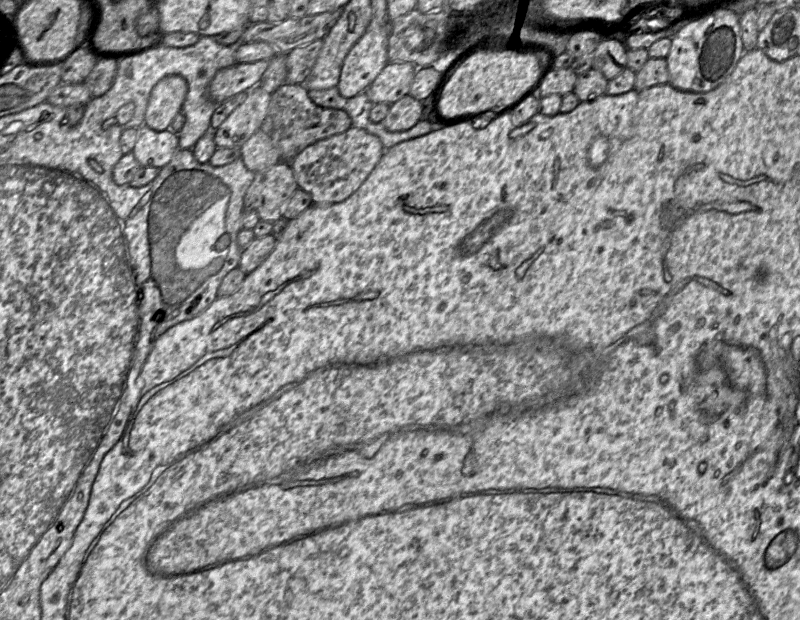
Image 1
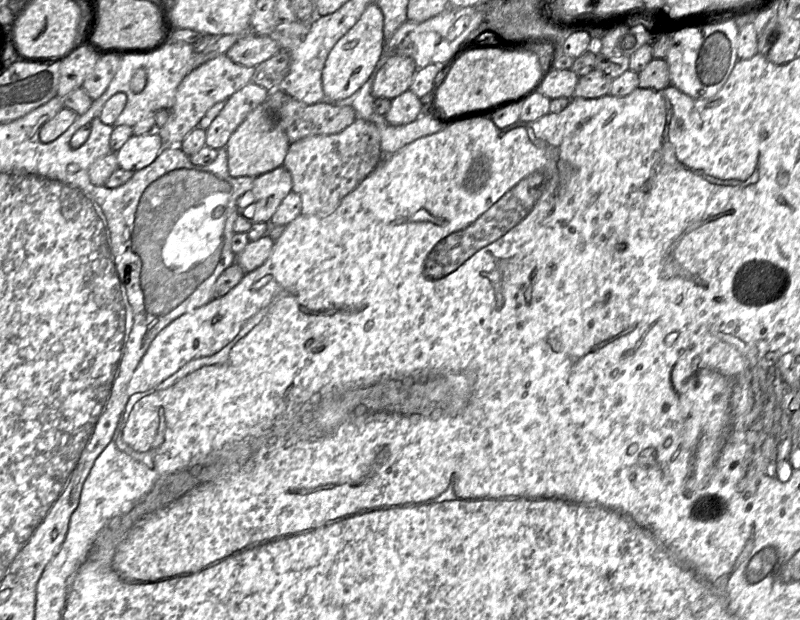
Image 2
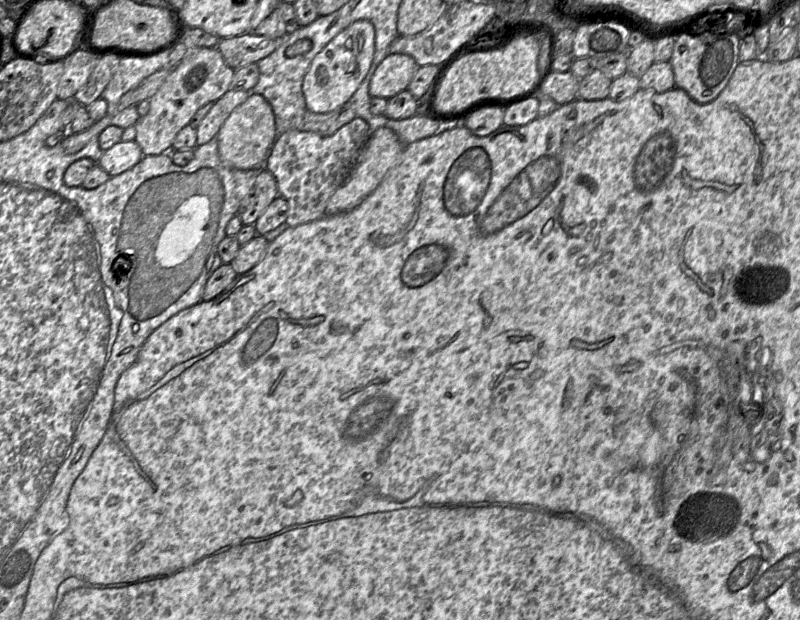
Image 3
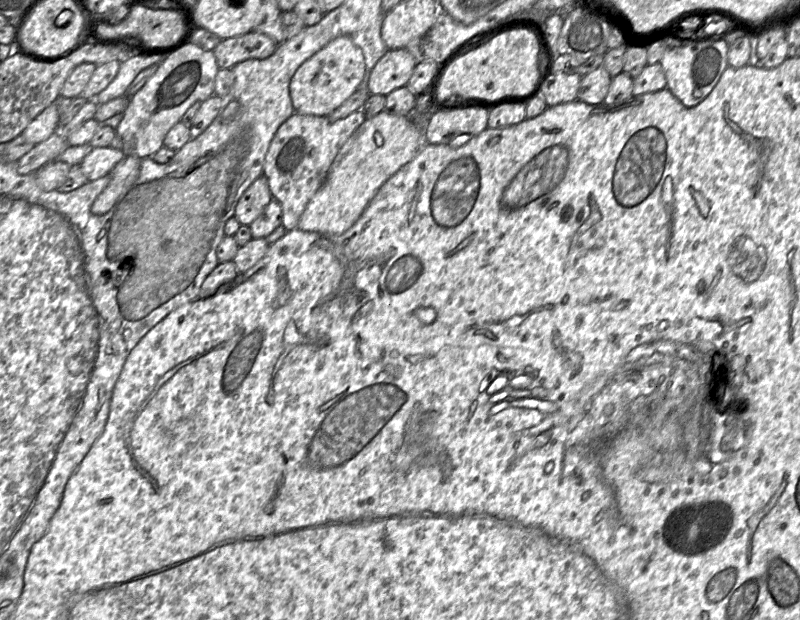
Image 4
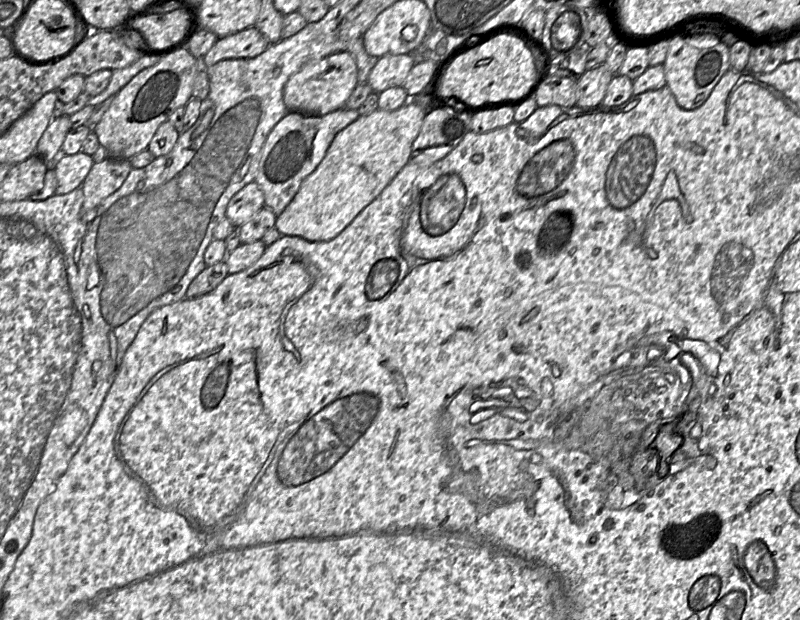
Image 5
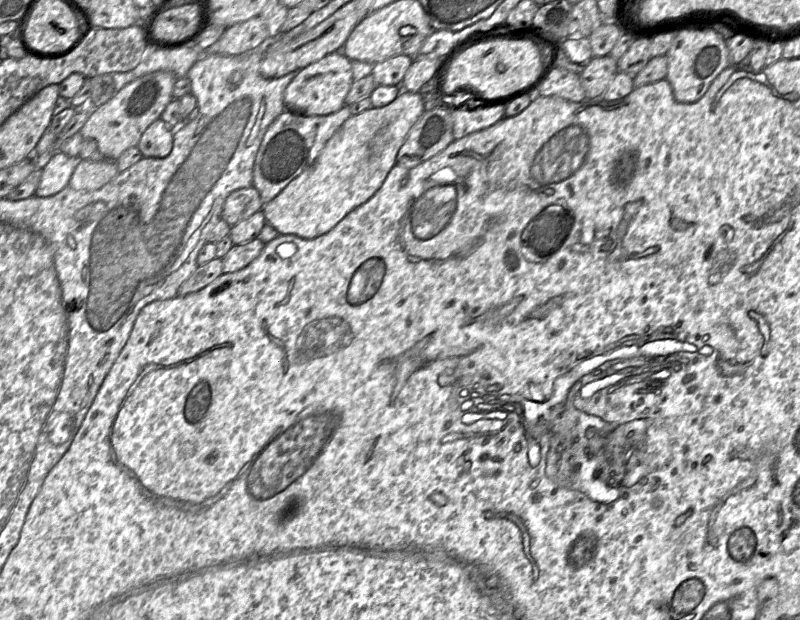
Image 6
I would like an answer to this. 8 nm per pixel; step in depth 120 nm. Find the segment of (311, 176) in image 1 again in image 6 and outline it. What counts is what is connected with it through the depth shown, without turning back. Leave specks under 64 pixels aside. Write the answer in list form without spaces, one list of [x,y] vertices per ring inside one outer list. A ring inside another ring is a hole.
[[[346,104],[338,111],[327,115],[307,115],[285,110],[268,127],[254,163],[253,187],[267,204],[274,199],[294,178],[310,167],[328,140],[352,115]]]

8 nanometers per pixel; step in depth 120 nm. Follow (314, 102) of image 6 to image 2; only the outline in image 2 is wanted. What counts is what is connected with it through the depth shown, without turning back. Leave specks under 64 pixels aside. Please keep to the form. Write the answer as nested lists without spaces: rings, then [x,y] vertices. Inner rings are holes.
[[[370,4],[358,22],[335,44],[322,72],[322,86],[326,101],[344,100],[358,91],[373,73],[385,52],[383,36],[384,16],[376,4]]]

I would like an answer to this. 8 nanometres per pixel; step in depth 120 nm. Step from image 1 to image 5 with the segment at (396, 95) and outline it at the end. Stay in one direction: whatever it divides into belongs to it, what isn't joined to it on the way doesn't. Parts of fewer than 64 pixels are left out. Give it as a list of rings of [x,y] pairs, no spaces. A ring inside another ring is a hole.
[[[412,53],[386,54],[378,59],[370,71],[367,83],[376,93],[391,87],[403,86],[414,65]]]

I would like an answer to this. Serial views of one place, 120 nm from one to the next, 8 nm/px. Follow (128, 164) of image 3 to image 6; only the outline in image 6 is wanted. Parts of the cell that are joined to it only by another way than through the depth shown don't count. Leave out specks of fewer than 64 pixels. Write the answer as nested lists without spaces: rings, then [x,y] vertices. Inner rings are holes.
[[[61,151],[56,152],[41,170],[41,179],[34,196],[50,197],[67,187],[81,161],[78,157],[70,157]]]

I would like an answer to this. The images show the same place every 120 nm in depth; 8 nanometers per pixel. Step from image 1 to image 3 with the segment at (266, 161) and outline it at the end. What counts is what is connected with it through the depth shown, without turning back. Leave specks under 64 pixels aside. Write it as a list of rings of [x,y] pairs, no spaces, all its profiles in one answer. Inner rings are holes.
[[[252,93],[236,107],[221,126],[218,153],[222,164],[239,170],[265,169],[266,161],[277,138],[275,116],[269,102],[260,94]]]

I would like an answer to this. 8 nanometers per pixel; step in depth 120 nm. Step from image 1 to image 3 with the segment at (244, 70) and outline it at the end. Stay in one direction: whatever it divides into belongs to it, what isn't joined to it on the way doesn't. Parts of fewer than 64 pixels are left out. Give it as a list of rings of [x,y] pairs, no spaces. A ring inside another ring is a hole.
[[[189,48],[177,67],[170,73],[158,91],[149,99],[149,111],[135,123],[134,141],[144,156],[173,151],[172,144],[179,131],[190,124],[199,108],[215,102],[229,89],[235,70],[230,68],[215,48]]]

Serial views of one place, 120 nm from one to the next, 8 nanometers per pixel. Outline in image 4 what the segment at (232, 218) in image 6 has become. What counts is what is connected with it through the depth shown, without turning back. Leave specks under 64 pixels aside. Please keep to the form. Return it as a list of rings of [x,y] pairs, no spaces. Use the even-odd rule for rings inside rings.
[[[262,174],[239,199],[234,217],[241,225],[249,226],[272,200],[267,178]]]

